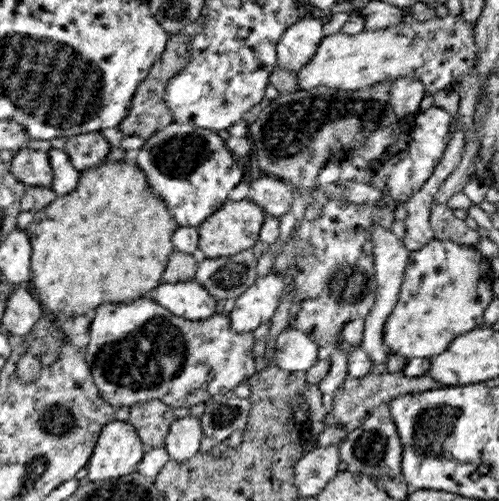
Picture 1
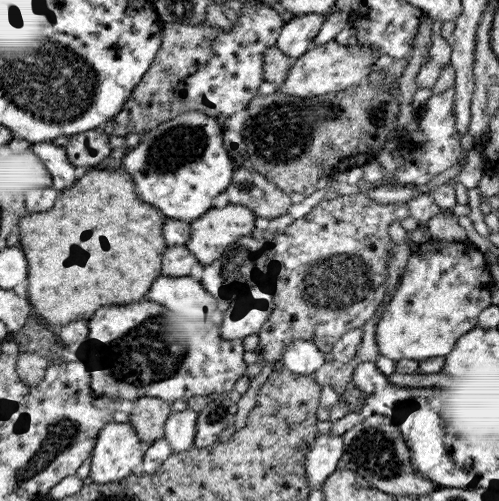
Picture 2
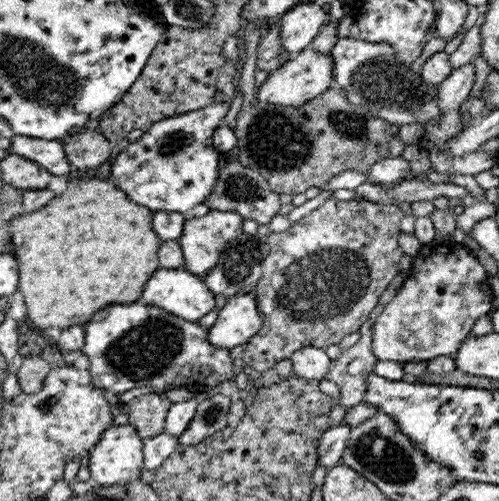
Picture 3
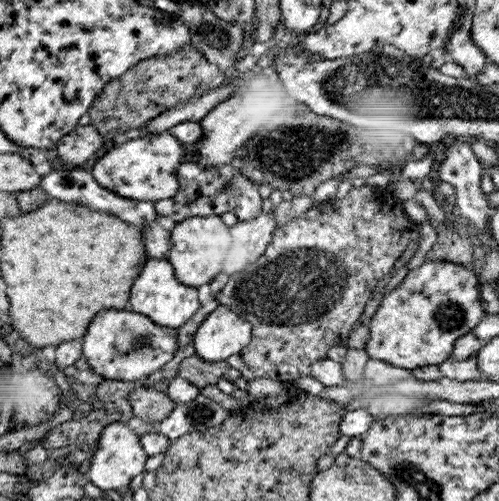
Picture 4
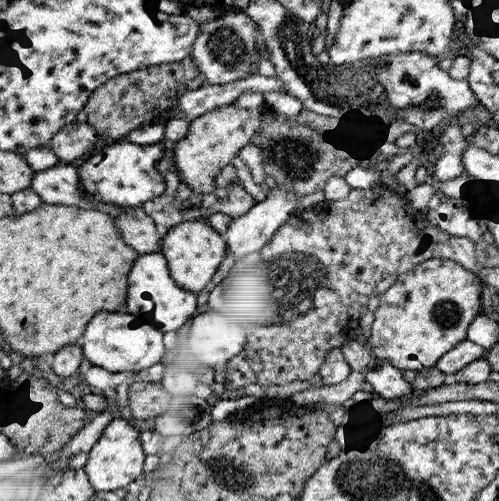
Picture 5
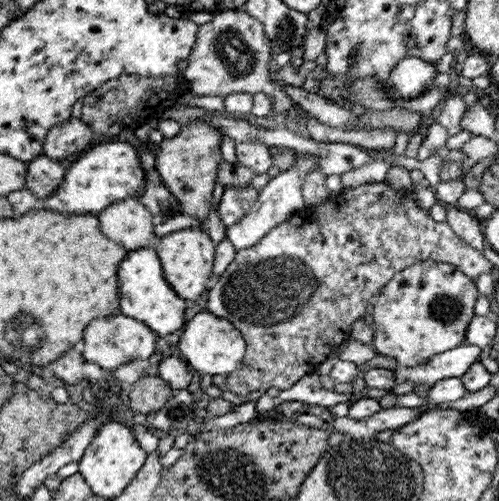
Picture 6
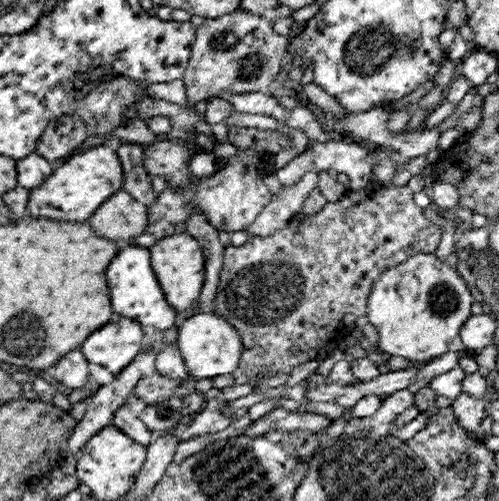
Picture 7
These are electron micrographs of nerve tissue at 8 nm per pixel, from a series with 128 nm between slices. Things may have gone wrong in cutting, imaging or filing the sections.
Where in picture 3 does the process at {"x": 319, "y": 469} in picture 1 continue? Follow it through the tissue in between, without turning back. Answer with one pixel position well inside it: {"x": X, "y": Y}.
{"x": 331, "y": 448}

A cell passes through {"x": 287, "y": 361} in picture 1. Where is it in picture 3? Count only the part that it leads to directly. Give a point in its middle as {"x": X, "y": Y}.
{"x": 312, "y": 363}

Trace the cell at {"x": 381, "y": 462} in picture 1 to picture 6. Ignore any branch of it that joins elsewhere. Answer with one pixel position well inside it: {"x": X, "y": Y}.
{"x": 459, "y": 456}

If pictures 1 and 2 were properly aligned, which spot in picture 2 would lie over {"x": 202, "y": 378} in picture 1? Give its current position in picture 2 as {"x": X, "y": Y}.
{"x": 202, "y": 378}

